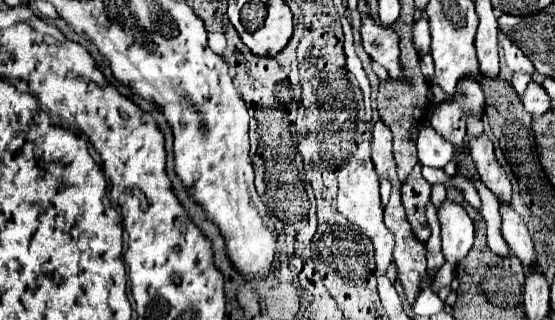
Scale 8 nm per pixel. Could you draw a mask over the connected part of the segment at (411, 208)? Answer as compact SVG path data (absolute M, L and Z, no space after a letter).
M417 163L409 173L407 181L403 183L403 207L407 209L407 219L415 235L421 237L423 241L427 241L431 235L431 227L425 219L429 199L431 199L431 183L427 183L427 179L421 175L421 163Z

